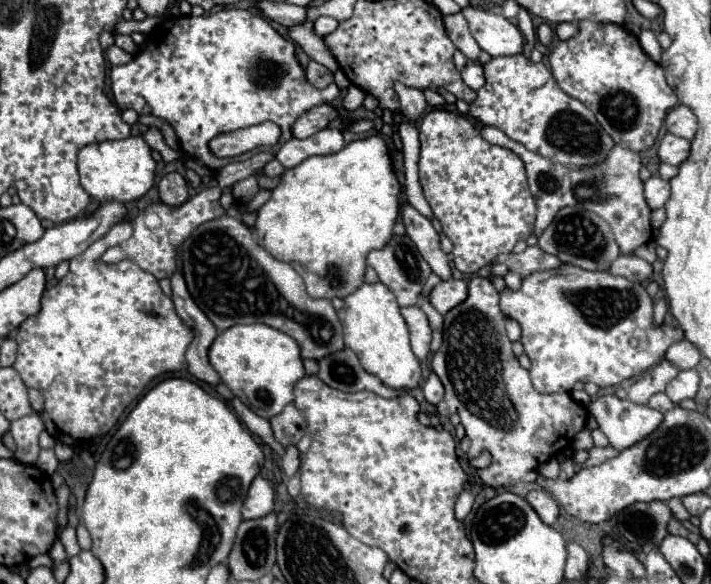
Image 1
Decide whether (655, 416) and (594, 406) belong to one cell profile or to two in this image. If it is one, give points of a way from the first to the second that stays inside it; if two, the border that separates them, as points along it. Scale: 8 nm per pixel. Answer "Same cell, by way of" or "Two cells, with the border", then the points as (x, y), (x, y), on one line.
Same cell, by way of (627, 437)

